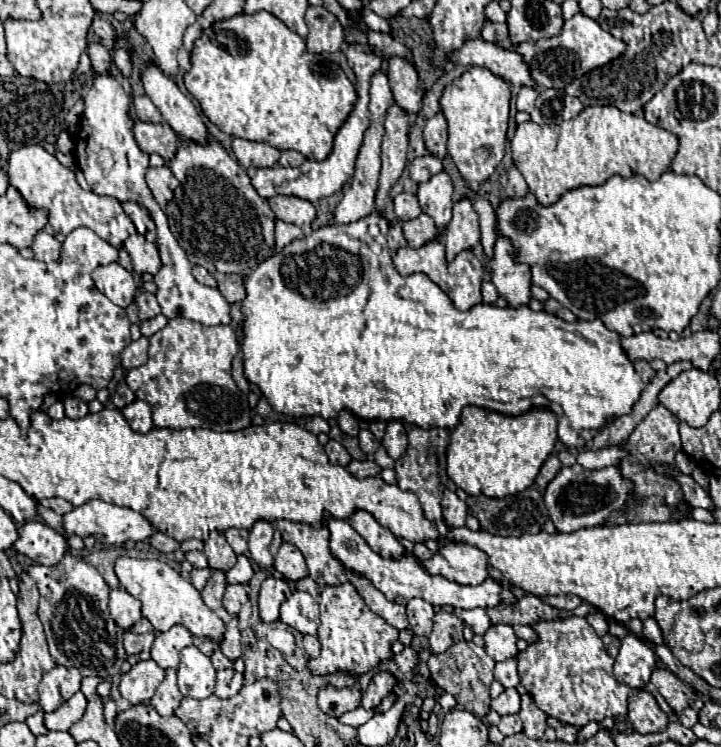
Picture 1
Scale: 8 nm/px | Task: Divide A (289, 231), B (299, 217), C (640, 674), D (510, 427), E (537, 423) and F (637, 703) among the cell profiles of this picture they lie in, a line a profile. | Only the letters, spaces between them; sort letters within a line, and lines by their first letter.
A
B
C
D E
F

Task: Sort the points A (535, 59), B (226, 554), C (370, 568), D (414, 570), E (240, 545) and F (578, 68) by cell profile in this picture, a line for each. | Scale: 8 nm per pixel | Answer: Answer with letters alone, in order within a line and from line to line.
A F
B
C D
E

